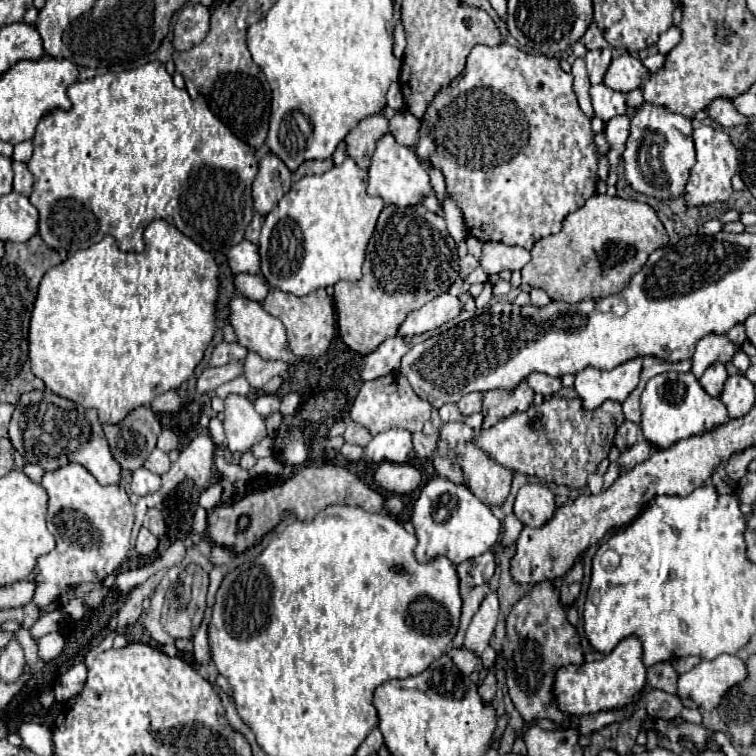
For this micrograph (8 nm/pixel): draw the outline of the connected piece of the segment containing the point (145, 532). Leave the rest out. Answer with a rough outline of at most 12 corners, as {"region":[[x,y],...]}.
{"region":[[141,529],[135,549],[139,555],[151,555],[159,539]]}

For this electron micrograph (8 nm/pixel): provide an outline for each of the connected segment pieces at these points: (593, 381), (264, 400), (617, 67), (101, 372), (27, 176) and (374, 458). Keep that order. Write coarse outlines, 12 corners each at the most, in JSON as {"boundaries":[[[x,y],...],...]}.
{"boundaries":[[[643,359],[611,371],[575,375],[585,409],[623,403],[637,387]],[[259,395],[255,411],[269,417],[279,411],[281,399],[275,395]],[[631,53],[613,57],[603,83],[629,93],[651,73]],[[161,219],[45,273],[33,375],[101,423],[177,389],[219,265]],[[13,161],[13,191],[29,197],[33,175],[27,163]],[[389,429],[375,435],[367,463],[405,463],[413,449],[411,433]]]}

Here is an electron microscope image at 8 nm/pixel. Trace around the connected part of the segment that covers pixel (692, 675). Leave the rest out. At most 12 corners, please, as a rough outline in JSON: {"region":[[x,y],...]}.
{"region":[[737,655],[701,661],[679,677],[677,695],[711,711],[745,681]]}

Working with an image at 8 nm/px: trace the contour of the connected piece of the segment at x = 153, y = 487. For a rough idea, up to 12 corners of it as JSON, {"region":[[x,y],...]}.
{"region":[[145,467],[133,471],[131,491],[151,495],[159,491],[161,477]]}

